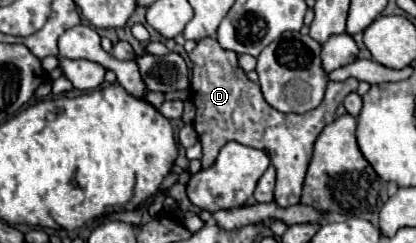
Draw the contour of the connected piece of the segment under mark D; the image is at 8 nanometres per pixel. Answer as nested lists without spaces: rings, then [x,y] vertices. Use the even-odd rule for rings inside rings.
[[[217,38],[199,40],[195,50],[189,54],[189,60],[191,60],[191,92],[193,92],[191,98],[197,110],[193,126],[203,146],[203,158],[201,158],[203,168],[209,168],[215,162],[219,150],[231,140],[245,146],[267,150],[271,164],[277,170],[275,204],[279,204],[281,208],[299,204],[301,186],[311,160],[313,144],[321,134],[321,130],[335,120],[337,106],[343,102],[347,94],[357,90],[359,82],[355,78],[349,78],[345,82],[329,82],[327,94],[315,110],[307,114],[283,114],[263,100],[261,88],[255,82],[251,82],[239,68],[237,54],[223,50]]]

